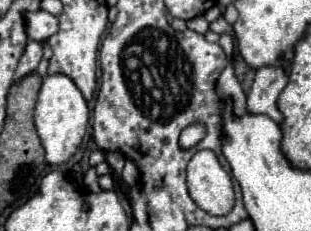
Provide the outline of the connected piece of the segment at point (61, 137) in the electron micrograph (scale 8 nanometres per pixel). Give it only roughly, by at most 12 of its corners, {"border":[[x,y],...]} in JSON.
{"border":[[45,76],[35,128],[49,164],[67,162],[89,108],[75,82]]}

